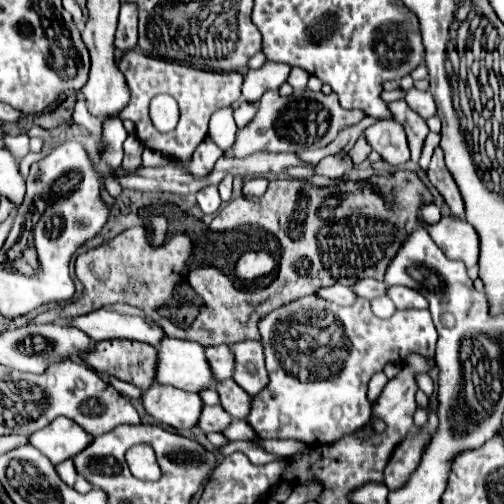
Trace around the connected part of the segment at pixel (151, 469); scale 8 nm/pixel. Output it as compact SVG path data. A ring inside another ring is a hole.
M138 444L138 446L132 446L128 452L126 452L126 462L132 472L132 476L136 476L138 480L160 480L162 476L162 470L160 470L160 464L156 460L156 454L152 450L152 446L148 444Z

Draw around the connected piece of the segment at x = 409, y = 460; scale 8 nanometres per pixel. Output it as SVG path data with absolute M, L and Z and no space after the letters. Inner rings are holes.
M432 412L428 418L428 424L422 430L416 430L410 438L406 438L404 444L400 444L400 448L396 448L396 452L392 454L392 462L388 462L388 466L384 470L384 482L386 482L388 490L400 488L400 484L404 484L404 480L408 480L410 472L420 462L420 452L422 452L426 440L430 438L430 434L434 430L436 430L436 414Z

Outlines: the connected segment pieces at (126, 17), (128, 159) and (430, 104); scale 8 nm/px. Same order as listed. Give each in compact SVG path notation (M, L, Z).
M124 2L120 6L118 30L116 30L116 48L130 50L138 42L138 6L134 2Z
M135 134L127 137L123 144L124 159L122 166L128 172L136 170L136 166L140 166L140 156L142 156L142 144Z
M410 88L406 90L406 96L404 96L406 104L418 112L422 118L428 118L436 112L436 104L432 100L432 94L430 92L422 92L422 90L416 90L416 88Z

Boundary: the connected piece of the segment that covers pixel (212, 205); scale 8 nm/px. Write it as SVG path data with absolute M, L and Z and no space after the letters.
M206 186L206 188L202 188L196 194L196 198L198 198L198 204L200 204L200 208L202 208L204 214L216 214L218 208L220 208L220 204L222 204L220 194L218 194L218 186Z

